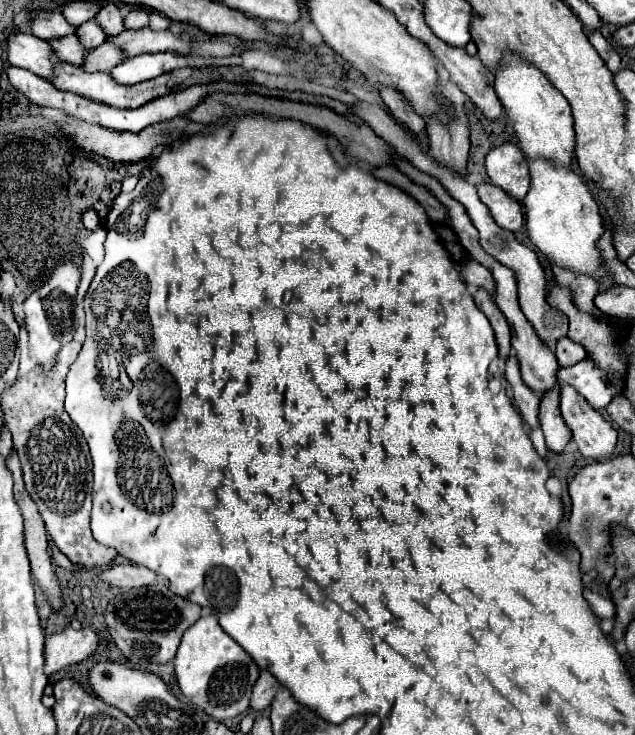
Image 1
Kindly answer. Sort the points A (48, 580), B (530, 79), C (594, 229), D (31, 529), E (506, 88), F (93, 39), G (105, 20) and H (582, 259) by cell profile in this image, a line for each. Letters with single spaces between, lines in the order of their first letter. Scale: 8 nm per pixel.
A D
B E
C H
F
G

